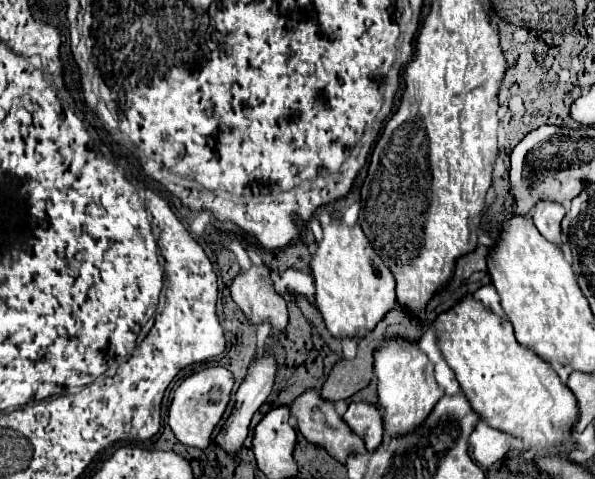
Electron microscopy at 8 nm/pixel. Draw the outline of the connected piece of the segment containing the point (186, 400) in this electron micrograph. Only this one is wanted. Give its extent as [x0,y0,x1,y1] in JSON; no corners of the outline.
[169,367,233,449]

